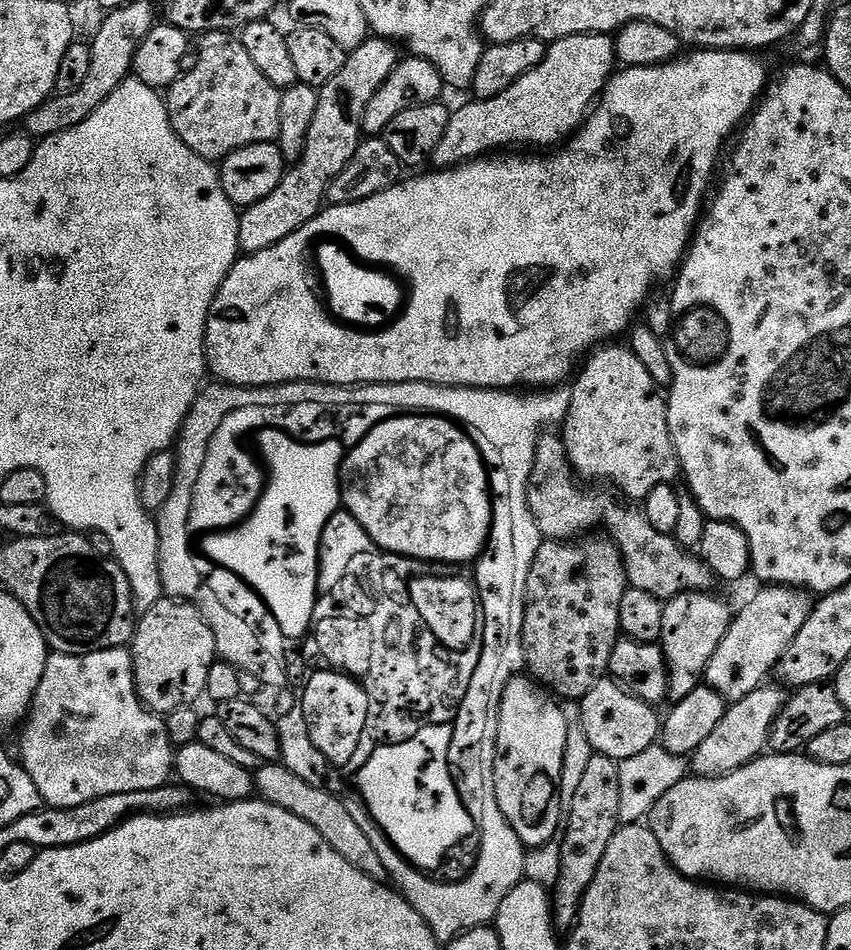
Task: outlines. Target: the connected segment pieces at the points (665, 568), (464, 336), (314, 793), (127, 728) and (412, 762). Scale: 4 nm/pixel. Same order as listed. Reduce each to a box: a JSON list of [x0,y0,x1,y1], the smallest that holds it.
[[528,434,714,602],[204,50,769,390],[254,762,389,882],[18,647,174,808],[356,730,472,868]]

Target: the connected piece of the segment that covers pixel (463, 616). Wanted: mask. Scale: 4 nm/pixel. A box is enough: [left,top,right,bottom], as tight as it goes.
[412,567,481,660]

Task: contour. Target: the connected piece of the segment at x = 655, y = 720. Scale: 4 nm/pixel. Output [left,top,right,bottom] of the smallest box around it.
[579,678,662,762]

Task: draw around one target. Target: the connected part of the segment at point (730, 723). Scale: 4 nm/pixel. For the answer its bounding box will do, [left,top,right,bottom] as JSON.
[690,686,786,776]

